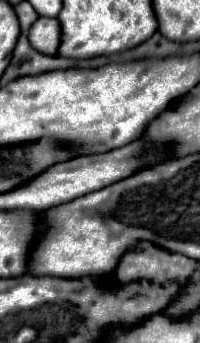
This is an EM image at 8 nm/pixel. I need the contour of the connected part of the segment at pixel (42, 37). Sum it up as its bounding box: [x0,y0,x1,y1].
[28,19,60,55]

